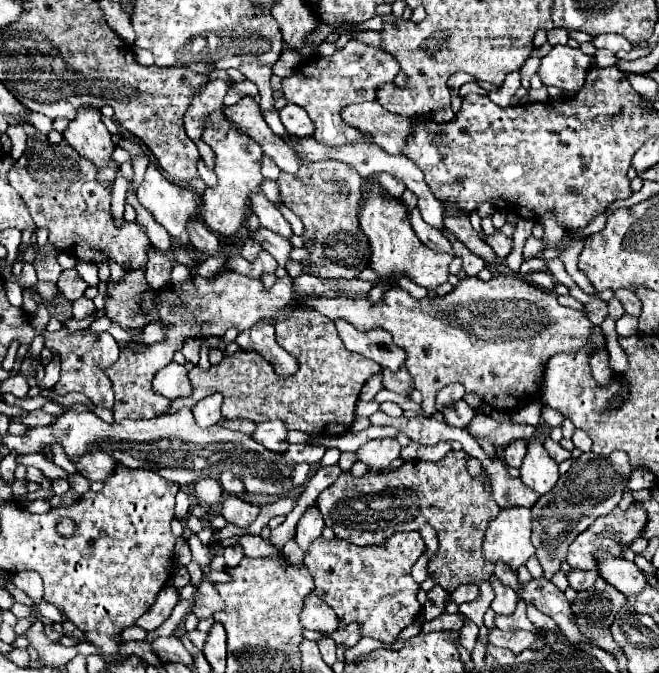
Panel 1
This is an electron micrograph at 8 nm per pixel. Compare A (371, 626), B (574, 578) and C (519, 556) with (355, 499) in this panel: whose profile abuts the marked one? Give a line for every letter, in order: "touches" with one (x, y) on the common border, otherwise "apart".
A: touches (373, 544)
B: apart
C: touches (484, 537)

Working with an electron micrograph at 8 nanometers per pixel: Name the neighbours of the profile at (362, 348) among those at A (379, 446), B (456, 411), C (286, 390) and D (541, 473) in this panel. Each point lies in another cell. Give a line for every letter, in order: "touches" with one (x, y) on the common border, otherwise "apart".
A: apart
B: apart
C: touches (354, 351)
D: apart

